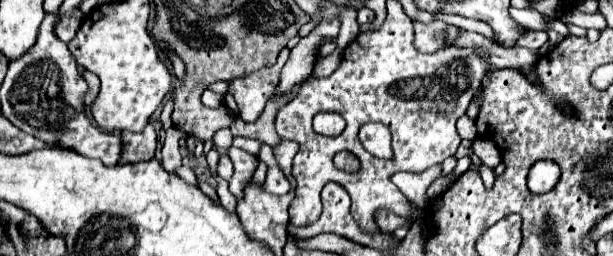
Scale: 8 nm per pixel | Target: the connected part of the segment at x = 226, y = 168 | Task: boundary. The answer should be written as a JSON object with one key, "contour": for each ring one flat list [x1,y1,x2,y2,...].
{"contour":[[221,154,219,164,217,164,217,174,219,174,221,178,225,178,225,180,231,178,231,174,233,174,233,164,231,164,231,158,229,158,227,154]]}

